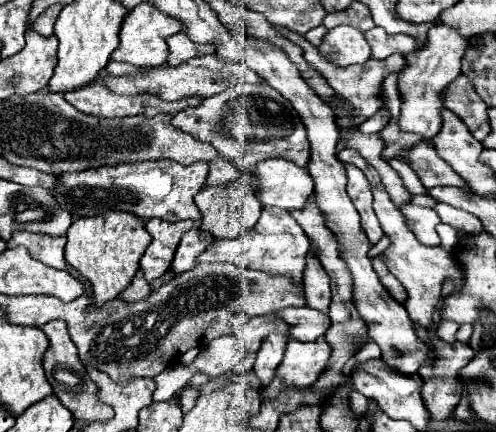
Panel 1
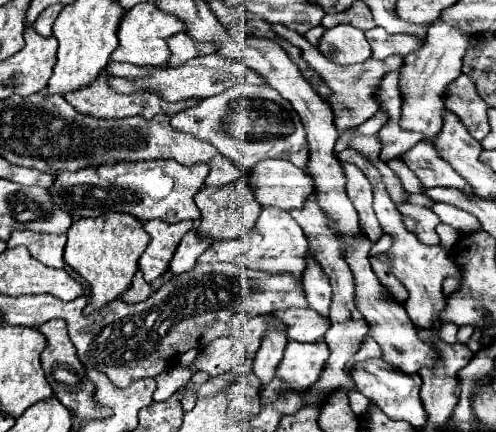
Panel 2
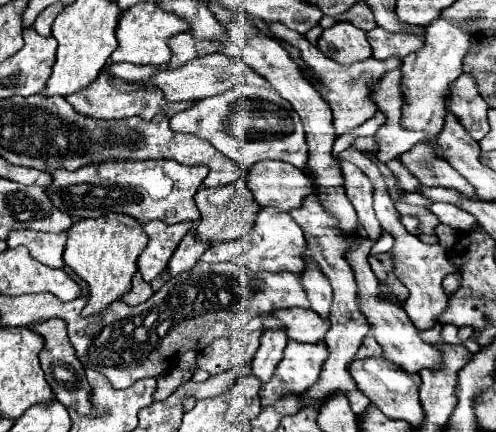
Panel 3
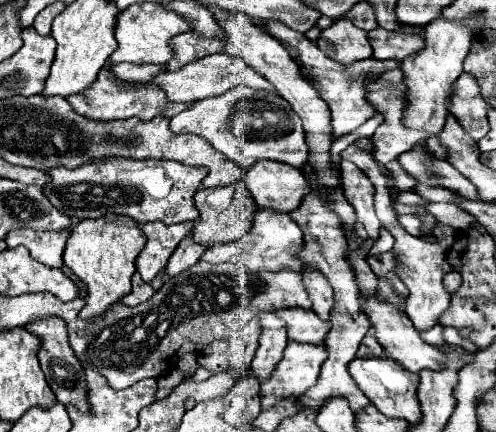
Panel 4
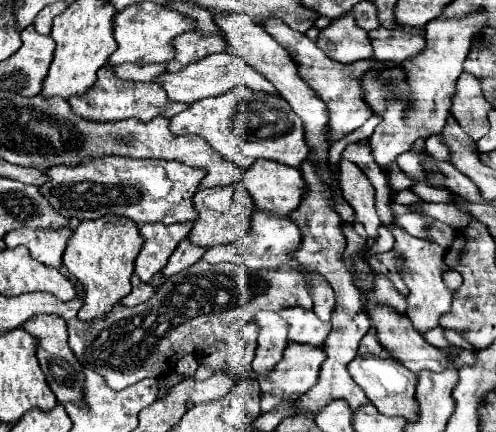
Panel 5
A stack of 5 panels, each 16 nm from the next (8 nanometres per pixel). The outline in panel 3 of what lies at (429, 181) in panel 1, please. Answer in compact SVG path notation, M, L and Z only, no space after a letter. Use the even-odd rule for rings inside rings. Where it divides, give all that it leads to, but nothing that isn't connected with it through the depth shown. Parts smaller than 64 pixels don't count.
M416 144L412 150L404 152L398 158L408 172L412 172L424 186L444 186L458 190L466 198L478 198L476 188L460 174L456 172L446 160L436 160L432 152L428 152L428 144Z

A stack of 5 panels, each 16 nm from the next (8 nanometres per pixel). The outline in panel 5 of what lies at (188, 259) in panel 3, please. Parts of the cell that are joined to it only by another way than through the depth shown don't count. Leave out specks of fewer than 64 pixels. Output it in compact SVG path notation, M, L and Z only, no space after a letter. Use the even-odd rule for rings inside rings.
M184 238L184 240L176 246L174 254L170 256L166 268L162 270L162 276L172 276L172 274L176 274L176 272L182 272L184 268L188 268L188 266L192 266L194 262L198 262L198 260L204 256L204 252L206 252L204 248L196 248L194 244L188 244L188 238Z

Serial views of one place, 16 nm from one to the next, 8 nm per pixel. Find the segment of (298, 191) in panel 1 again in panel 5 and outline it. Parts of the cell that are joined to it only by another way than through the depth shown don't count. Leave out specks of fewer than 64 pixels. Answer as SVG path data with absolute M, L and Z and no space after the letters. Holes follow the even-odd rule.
M256 160L242 176L258 212L288 216L300 204L300 172L272 160Z

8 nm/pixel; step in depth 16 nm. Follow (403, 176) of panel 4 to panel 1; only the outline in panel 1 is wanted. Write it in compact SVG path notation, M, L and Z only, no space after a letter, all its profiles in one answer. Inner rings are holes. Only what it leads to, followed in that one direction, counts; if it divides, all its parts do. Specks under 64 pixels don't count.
M397 159L389 161L390 166L399 174L404 186L411 194L426 194L427 189L422 185L415 172L404 162Z

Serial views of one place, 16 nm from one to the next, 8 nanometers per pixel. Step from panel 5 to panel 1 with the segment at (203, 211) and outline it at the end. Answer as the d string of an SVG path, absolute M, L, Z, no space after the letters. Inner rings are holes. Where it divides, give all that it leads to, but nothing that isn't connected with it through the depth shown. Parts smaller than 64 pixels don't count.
M244 170L236 180L232 180L224 186L204 187L196 194L196 206L202 212L200 230L210 234L214 240L222 238L234 238L250 230L262 210L262 204L256 200L256 194L252 192L252 172Z

